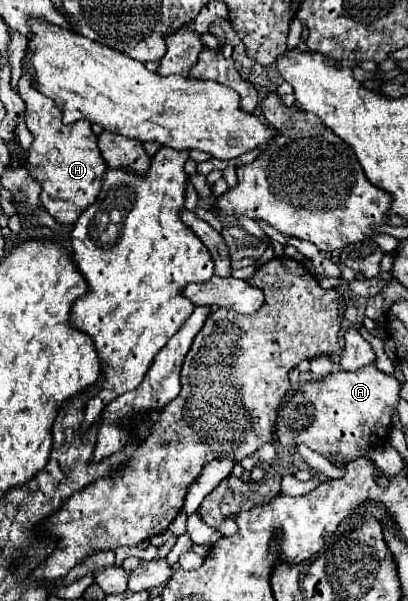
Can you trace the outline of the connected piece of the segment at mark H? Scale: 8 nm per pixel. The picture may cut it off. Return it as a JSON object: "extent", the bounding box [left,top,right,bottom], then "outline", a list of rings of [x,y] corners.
{"extent":[18,67,106,225],"outline":[[[24,67],[24,73],[18,81],[18,95],[26,101],[26,127],[34,135],[34,143],[28,151],[26,169],[34,181],[42,187],[40,201],[42,207],[64,225],[76,223],[82,211],[94,203],[100,185],[102,175],[106,171],[106,161],[100,155],[100,149],[96,145],[96,135],[92,133],[92,127],[88,121],[76,121],[70,125],[62,123],[62,111],[54,101],[46,95],[42,95],[32,85],[30,69]]]}

